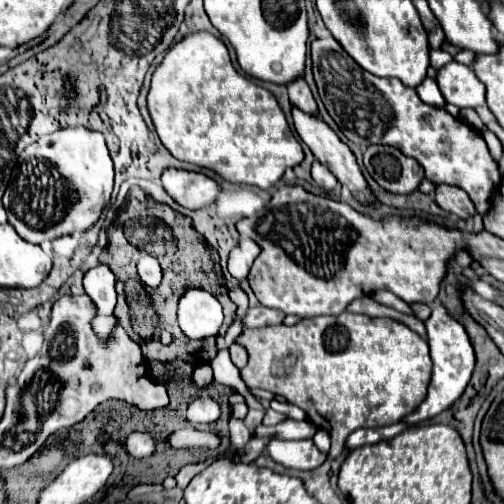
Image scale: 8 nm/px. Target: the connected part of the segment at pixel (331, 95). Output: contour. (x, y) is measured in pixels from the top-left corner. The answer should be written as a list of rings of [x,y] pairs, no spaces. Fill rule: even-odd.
[[[334,37],[316,39],[312,43],[312,65],[320,99],[348,141],[362,149],[368,145],[398,147],[404,155],[414,157],[424,167],[424,177],[428,181],[460,187],[470,195],[476,213],[484,215],[490,211],[502,175],[480,131],[472,129],[466,121],[452,117],[442,107],[424,103],[416,89],[406,87],[400,79],[380,79],[364,71],[348,57]]]

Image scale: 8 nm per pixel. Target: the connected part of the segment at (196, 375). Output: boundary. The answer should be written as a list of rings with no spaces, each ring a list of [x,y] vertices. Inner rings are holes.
[[[204,363],[204,365],[195,367],[192,374],[192,379],[195,383],[198,383],[200,387],[209,386],[214,381],[213,372],[210,364]]]

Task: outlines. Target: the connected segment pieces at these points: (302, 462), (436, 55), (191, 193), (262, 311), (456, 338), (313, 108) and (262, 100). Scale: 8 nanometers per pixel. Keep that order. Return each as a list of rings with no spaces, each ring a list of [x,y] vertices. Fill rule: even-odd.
[[[274,439],[272,443],[268,443],[266,451],[274,461],[278,461],[280,465],[290,467],[290,469],[308,471],[308,469],[318,467],[318,449],[310,439],[306,439],[306,441]]]
[[[432,49],[432,51],[430,51],[430,61],[432,61],[430,65],[432,65],[436,71],[440,71],[446,63],[452,61],[452,55],[446,53],[446,51],[442,51],[442,49],[438,49],[438,51]]]
[[[166,169],[162,173],[162,189],[182,207],[186,209],[202,209],[216,201],[220,187],[210,177],[184,171],[184,169]]]
[[[258,305],[258,307],[246,311],[246,315],[242,317],[242,325],[244,325],[244,329],[278,325],[278,323],[282,323],[284,317],[286,317],[286,315],[284,315],[282,311],[274,311],[274,309],[268,309],[268,307],[264,307],[264,305]]]
[[[434,305],[432,317],[424,321],[424,325],[426,325],[426,341],[428,341],[430,357],[432,357],[432,377],[430,377],[428,393],[424,401],[410,415],[404,417],[404,423],[410,423],[410,425],[426,421],[442,413],[444,409],[448,409],[466,389],[470,381],[470,373],[474,369],[474,351],[472,351],[470,339],[466,337],[464,327],[456,319],[452,319],[442,305]]]
[[[298,79],[298,81],[290,83],[290,85],[288,85],[288,95],[290,95],[290,103],[292,103],[294,107],[298,107],[300,111],[306,111],[306,113],[310,113],[310,115],[312,115],[312,113],[318,115],[316,99],[314,99],[314,95],[312,95],[312,91],[310,91],[310,87],[306,85],[304,79]]]
[[[204,31],[188,35],[186,39],[182,39],[180,43],[176,43],[176,45],[166,53],[164,61],[158,65],[158,69],[156,69],[154,75],[152,75],[152,85],[150,85],[150,91],[148,91],[148,111],[150,111],[152,123],[154,123],[154,127],[156,127],[156,133],[158,133],[160,141],[162,141],[162,145],[164,145],[178,161],[186,161],[186,163],[198,165],[198,167],[202,167],[202,169],[210,169],[210,171],[214,171],[216,175],[220,175],[222,179],[226,179],[226,181],[230,181],[230,183],[254,185],[254,187],[266,191],[266,189],[274,187],[274,185],[282,179],[282,175],[284,175],[284,171],[286,171],[288,167],[296,167],[296,165],[300,165],[302,159],[304,159],[304,151],[302,151],[300,143],[294,139],[294,135],[292,135],[292,131],[290,131],[290,127],[288,127],[288,121],[286,121],[286,117],[284,117],[284,113],[282,113],[278,101],[274,99],[274,95],[272,95],[270,91],[266,91],[264,87],[260,87],[260,85],[248,81],[244,75],[240,75],[240,73],[234,69],[232,61],[230,61],[230,53],[228,53],[226,45],[224,45],[220,39],[216,39],[214,35],[204,33]]]

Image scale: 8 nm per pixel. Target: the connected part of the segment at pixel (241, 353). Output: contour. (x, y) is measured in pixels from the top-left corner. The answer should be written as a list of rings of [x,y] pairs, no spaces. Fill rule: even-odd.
[[[238,343],[230,345],[230,355],[232,355],[232,361],[234,361],[236,367],[244,367],[246,361],[248,361],[248,353],[246,353],[246,349],[244,349],[242,345],[238,345]]]

